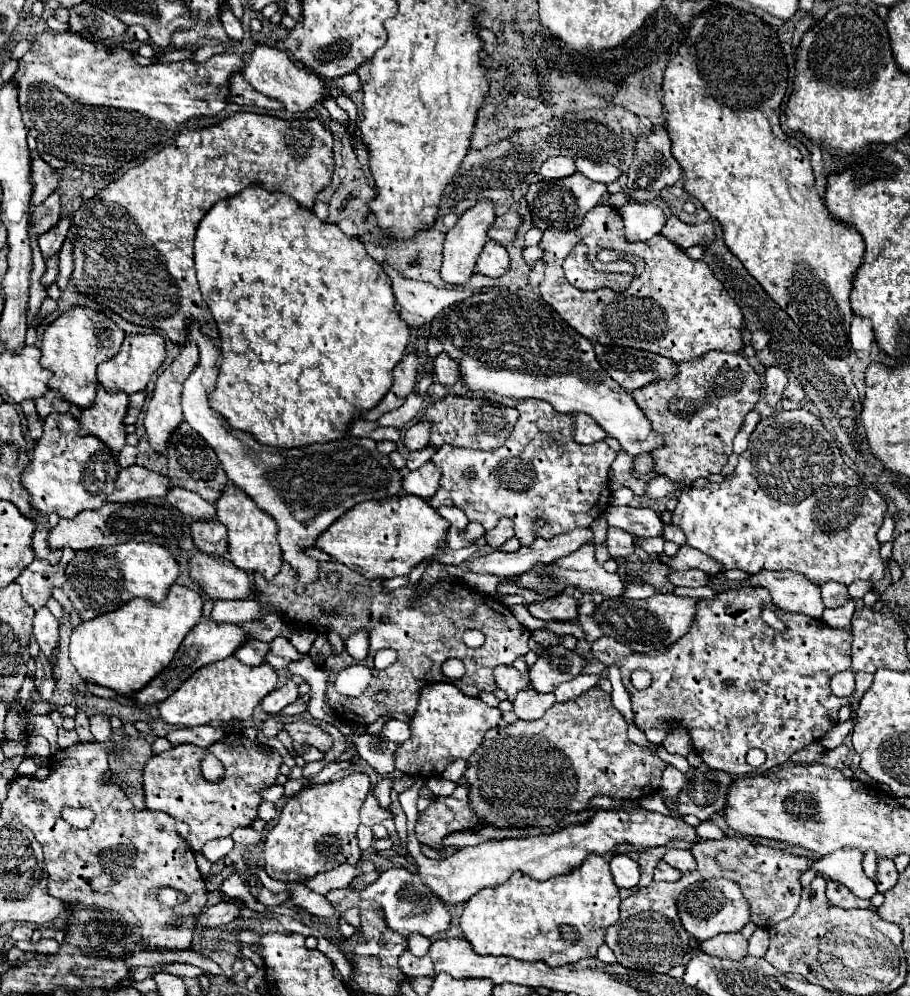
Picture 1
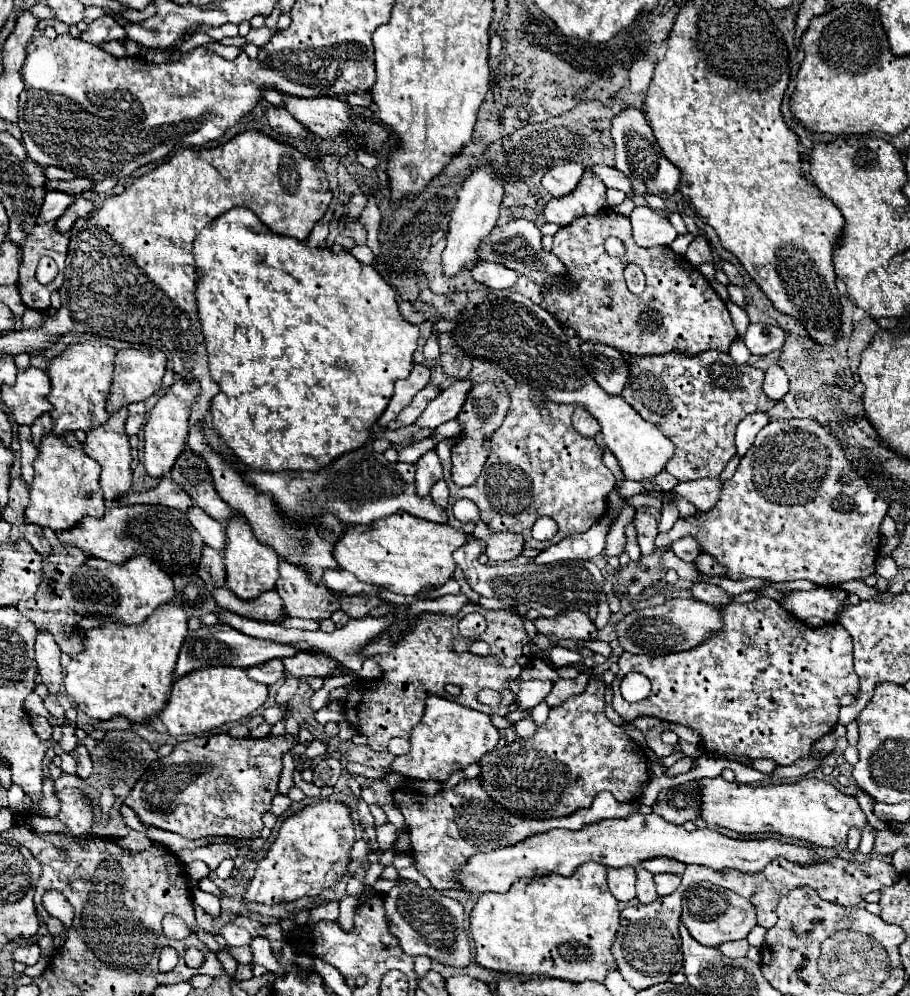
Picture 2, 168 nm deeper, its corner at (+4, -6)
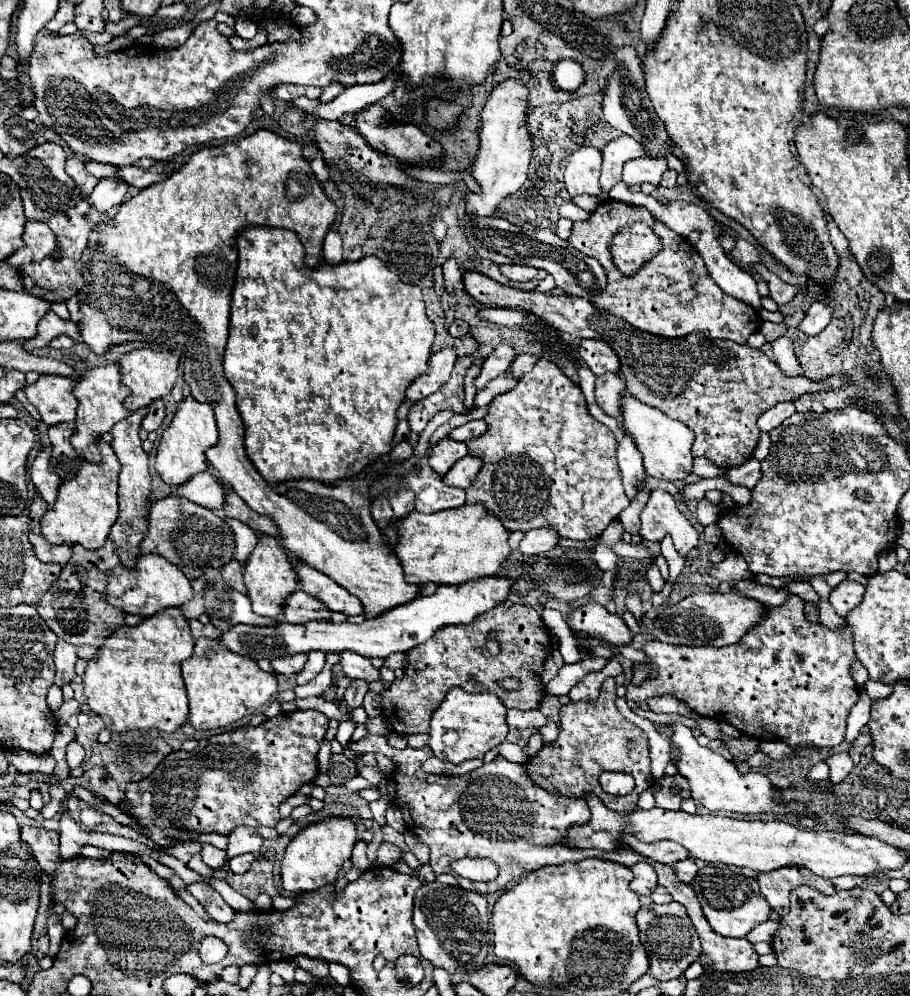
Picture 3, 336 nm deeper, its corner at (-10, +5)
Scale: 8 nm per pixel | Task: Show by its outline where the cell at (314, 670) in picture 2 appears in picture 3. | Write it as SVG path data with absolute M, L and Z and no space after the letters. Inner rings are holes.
M343 651L341 653L341 671L343 675L351 677L351 679L365 679L367 683L371 681L381 681L379 671L371 665L371 661L367 657L359 657L357 653L351 651Z

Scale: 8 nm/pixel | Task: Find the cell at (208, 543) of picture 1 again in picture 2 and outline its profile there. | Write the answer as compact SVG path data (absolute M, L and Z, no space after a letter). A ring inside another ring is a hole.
M205 546L205 552L201 556L201 564L197 568L197 574L205 580L209 586L225 586L225 564L219 550Z

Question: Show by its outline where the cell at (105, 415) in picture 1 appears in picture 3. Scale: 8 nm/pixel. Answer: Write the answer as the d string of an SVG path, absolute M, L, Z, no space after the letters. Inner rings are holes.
M147 409L133 411L127 419L119 421L111 431L113 433L111 447L121 461L121 473L119 473L119 517L107 537L109 541L115 543L115 551L119 553L119 561L125 569L135 567L135 561L139 557L139 541L143 541L143 537L147 535L147 505L151 503L149 499L151 497L151 477L147 469L147 453L143 451L141 439L139 439L141 421L145 415L147 415Z

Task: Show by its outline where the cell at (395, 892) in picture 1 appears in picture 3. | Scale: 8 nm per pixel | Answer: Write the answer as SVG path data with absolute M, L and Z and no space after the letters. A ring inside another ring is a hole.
M439 881L425 883L415 893L413 925L417 929L421 957L433 967L441 967L447 973L483 969L487 945L491 943L489 911L483 895L465 891L461 887L443 885Z

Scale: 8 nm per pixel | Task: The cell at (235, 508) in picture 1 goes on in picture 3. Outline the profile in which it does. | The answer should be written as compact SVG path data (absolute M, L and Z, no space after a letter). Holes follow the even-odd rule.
M259 535L259 545L245 563L245 585L247 585L247 597L253 603L253 613L271 617L273 623L281 623L285 599L297 589L297 575L277 539Z

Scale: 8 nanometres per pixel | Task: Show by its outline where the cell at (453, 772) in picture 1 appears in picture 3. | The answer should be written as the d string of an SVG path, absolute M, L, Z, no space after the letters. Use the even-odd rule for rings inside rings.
M503 741L501 745L499 745L499 755L503 755L507 761L513 761L513 763L525 763L525 761L529 761L529 755L525 753L525 749L521 749L519 745L515 745L515 743L509 743L509 741Z

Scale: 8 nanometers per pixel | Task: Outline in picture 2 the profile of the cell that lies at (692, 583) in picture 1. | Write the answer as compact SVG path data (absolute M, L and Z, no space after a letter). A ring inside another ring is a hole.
M705 582L693 584L689 592L691 592L693 598L697 598L697 600L701 600L701 602L707 602L707 604L711 604L711 606L717 606L717 608L727 606L727 604L731 602L731 596L729 596L727 592L723 592L723 590L717 588L717 586L705 584Z

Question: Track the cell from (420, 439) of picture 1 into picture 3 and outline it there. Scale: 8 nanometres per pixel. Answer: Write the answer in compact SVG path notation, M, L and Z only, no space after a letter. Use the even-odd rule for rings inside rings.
M507 343L497 345L493 349L493 353L485 359L481 375L475 379L477 389L483 389L491 379L495 379L497 375L501 375L515 359L517 359L517 353L515 353L515 349L511 345L507 345Z

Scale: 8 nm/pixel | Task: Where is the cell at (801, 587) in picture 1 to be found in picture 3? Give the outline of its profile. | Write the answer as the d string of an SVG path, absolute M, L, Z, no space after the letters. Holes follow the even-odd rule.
M843 581L843 583L839 583L831 591L829 601L835 607L835 613L845 617L847 611L851 611L853 607L857 607L861 603L863 593L865 593L865 587L861 583L857 583L857 581Z

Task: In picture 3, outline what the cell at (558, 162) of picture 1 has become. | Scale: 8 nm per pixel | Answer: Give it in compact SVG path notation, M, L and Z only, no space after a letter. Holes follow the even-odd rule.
M581 147L575 151L565 169L565 187L569 195L593 195L597 199L607 199L599 187L601 153L595 147Z

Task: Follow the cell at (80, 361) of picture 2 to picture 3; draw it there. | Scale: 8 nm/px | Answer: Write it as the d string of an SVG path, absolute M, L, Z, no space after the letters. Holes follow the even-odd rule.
M109 363L107 367L97 367L93 371L87 371L77 381L77 385L75 385L75 397L79 399L77 419L75 419L77 433L71 437L71 445L85 461L89 461L89 463L101 461L101 453L95 447L95 443L103 433L109 433L115 423L119 423L121 419L125 419L129 415L129 411L123 407L123 401L127 395L129 395L129 389L121 385L121 373L119 373L117 363Z

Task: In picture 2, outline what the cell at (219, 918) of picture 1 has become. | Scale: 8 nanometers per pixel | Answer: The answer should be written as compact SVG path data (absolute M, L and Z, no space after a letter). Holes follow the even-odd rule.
M321 800L305 806L285 818L277 838L271 842L267 856L259 862L255 876L243 896L245 904L279 904L305 896L319 896L339 882L349 868L349 854L355 842L351 810L343 802Z

